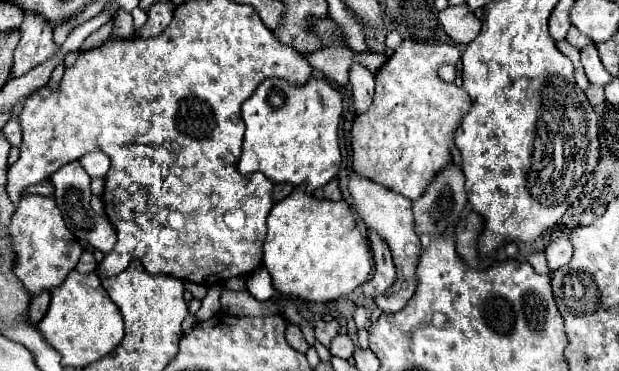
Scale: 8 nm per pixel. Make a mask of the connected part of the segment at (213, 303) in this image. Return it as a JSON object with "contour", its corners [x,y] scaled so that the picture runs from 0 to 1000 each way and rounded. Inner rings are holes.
{"contour":[[[342,771],[342,776],[336,776],[336,792],[333,792],[333,803],[326,809],[323,836],[317,841],[317,863],[320,863],[320,868],[336,863],[336,857],[342,857],[349,841],[355,841],[355,776],[352,776],[352,771]]]}

